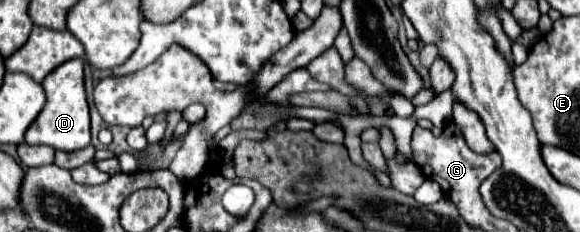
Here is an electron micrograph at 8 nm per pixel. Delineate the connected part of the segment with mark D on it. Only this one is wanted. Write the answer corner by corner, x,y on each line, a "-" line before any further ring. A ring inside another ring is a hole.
73,58
69,62
63,62
43,80
43,88
47,92
47,104
41,110
41,114
35,118
35,122
29,126
25,142
45,144
65,152
89,146
91,134
89,134
89,106
85,100
85,86
83,86
83,58
77,60

